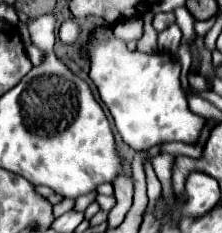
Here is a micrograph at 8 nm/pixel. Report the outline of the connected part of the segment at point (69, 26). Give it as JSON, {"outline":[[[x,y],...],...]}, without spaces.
{"outline":[[[63,21],[59,27],[59,37],[63,43],[73,43],[81,37],[81,29],[73,21]]]}

